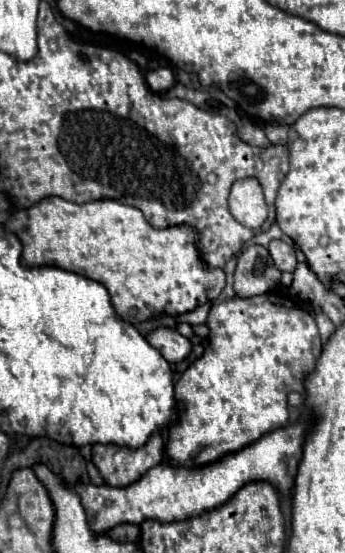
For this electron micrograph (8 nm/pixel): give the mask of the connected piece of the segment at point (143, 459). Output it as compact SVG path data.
M151 435L147 445L131 451L119 445L93 445L93 463L111 487L127 487L163 461L163 439Z

